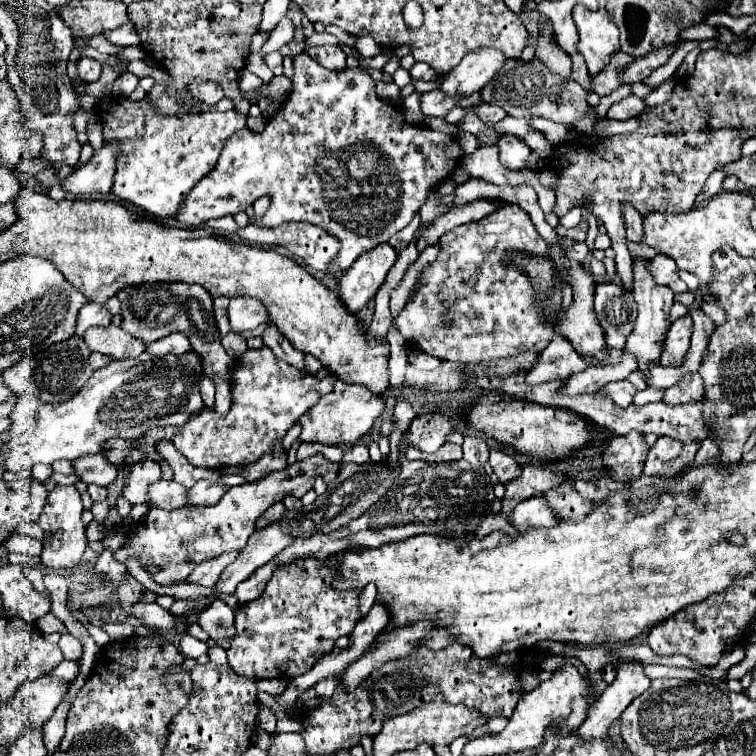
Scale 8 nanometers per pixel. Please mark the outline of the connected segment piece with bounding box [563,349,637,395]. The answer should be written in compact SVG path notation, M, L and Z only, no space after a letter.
M623 349L623 355L619 363L611 365L591 365L581 373L575 373L575 377L567 379L567 385L563 387L565 395L579 395L579 393L597 393L597 389L605 387L611 381L623 381L637 369L637 357Z

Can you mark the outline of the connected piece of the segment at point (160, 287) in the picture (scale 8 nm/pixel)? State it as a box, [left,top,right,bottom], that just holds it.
[117,283,231,379]

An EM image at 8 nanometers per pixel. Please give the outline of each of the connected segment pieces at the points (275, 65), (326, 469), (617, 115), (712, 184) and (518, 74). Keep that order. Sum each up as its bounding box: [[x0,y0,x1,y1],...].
[[265,51,283,75],[115,455,341,585],[607,95,645,121],[697,171,725,205],[481,57,595,137]]

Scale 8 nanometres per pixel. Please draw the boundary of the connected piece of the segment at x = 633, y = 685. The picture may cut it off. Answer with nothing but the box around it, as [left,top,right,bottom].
[577,663,651,741]

